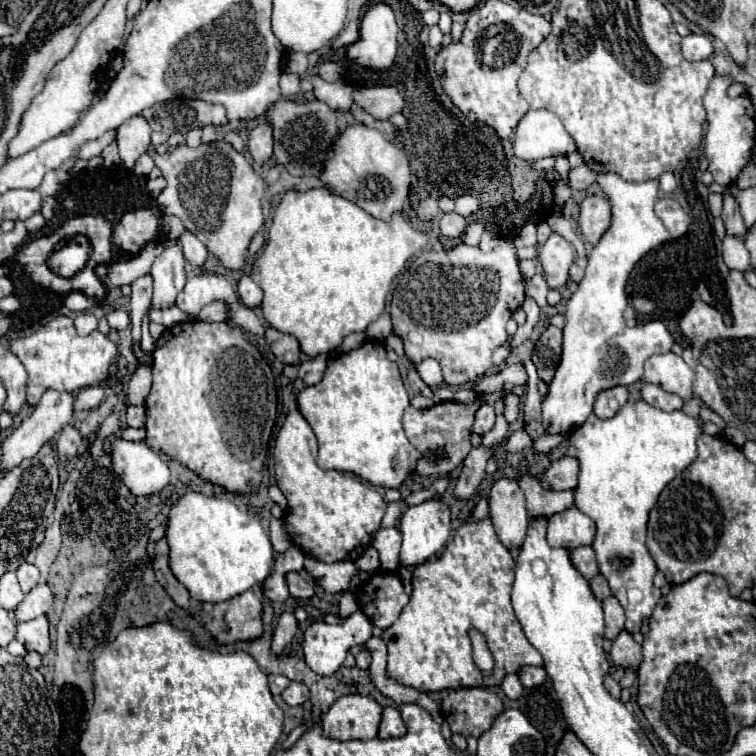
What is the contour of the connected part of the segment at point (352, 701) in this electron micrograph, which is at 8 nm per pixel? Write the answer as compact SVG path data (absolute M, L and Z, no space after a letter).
M344 695L322 715L322 731L336 741L374 739L380 717L382 707L374 699L364 695Z

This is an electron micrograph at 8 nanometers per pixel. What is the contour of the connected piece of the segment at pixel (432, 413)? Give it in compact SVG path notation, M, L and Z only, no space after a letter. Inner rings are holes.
M478 399L474 405L462 405L456 401L448 401L448 403L438 403L430 409L414 409L408 407L404 413L404 431L410 439L410 443L422 453L422 459L416 465L416 473L420 475L450 475L462 461L464 457L470 453L472 445L470 445L470 433L472 433L472 421L474 421L474 413L476 409L482 405L482 399ZM432 451L444 451L444 455L438 461L430 459Z

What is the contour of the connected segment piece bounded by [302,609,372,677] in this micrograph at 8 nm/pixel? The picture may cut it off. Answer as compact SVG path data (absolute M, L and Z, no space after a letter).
M358 609L356 613L352 613L348 617L348 621L338 623L338 625L328 625L324 621L312 623L306 631L304 631L304 641L302 641L302 649L304 649L304 661L308 663L308 667L314 673L320 673L324 677L330 677L332 673L336 673L336 669L340 669L340 665L346 659L346 653L354 647L354 645L364 645L372 635L372 623L368 621L368 617L364 617L364 613Z

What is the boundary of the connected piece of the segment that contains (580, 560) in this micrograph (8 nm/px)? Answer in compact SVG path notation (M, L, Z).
M576 547L576 549L572 549L570 551L570 561L586 581L590 581L592 577L598 575L598 565L596 565L592 547Z

